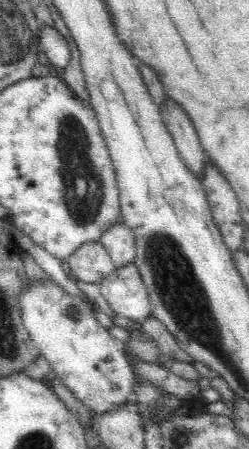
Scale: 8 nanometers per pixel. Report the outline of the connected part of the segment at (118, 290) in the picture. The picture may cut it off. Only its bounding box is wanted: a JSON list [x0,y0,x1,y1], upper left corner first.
[98,262,151,325]

